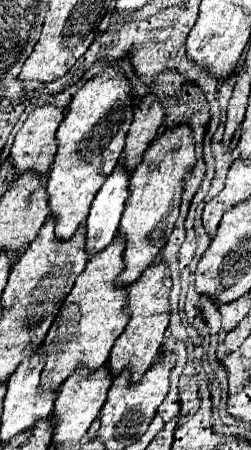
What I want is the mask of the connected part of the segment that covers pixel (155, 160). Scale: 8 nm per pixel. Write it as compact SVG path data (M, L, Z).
M183 120L173 130L161 132L147 148L143 162L133 170L131 196L125 204L125 212L119 226L119 234L127 238L125 272L121 272L117 280L119 286L133 284L139 278L139 274L155 262L157 254L167 244L173 232L173 224L179 216L185 178L193 172L195 164L195 142L191 138L189 122Z

